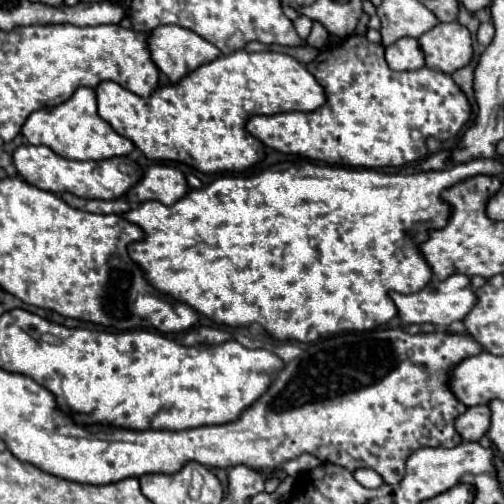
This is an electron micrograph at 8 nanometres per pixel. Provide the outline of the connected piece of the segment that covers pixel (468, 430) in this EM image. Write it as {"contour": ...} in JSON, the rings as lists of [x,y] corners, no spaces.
{"contour":[[[489,405],[469,407],[455,421],[455,427],[457,427],[459,435],[465,441],[479,441],[489,431],[489,425],[491,425],[491,409],[489,409]]]}

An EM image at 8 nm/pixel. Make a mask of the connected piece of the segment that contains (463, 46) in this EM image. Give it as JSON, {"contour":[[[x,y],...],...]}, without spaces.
{"contour":[[[457,21],[435,25],[431,31],[419,37],[419,43],[425,53],[427,67],[449,75],[469,65],[473,57],[471,33]]]}

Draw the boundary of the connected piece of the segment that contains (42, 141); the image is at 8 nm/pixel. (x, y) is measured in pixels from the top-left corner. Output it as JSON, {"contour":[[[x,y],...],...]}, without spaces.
{"contour":[[[79,87],[71,99],[67,99],[57,107],[47,107],[31,113],[21,133],[31,145],[45,145],[65,159],[79,159],[79,161],[85,159],[103,161],[117,155],[129,155],[135,149],[135,145],[127,137],[115,133],[113,127],[99,117],[95,91],[89,87]]]}

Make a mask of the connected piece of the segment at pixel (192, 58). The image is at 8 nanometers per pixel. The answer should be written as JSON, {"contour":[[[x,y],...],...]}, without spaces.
{"contour":[[[161,25],[153,29],[149,47],[153,61],[173,85],[187,73],[199,69],[199,65],[205,65],[221,55],[215,45],[179,25]]]}

